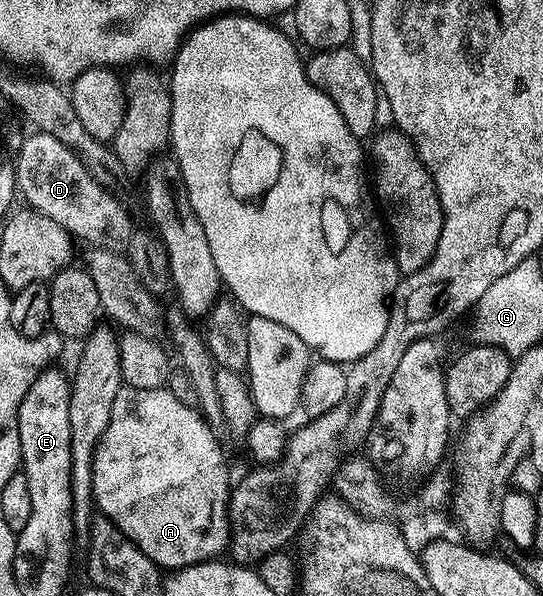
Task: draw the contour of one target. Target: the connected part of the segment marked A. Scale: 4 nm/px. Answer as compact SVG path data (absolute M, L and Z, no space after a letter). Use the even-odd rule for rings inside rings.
M167 387L123 389L95 450L96 508L109 516L161 569L194 568L222 556L219 554L222 551L224 554L228 546L231 537L228 503L233 479L227 476L227 459L215 433L216 428L196 408L183 404Z

